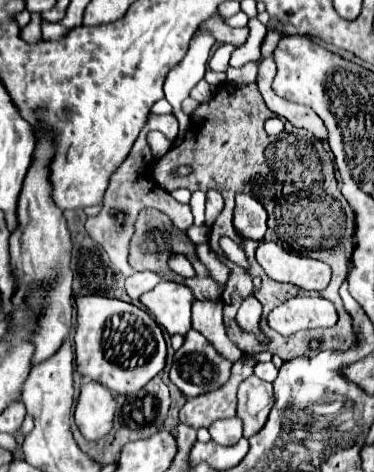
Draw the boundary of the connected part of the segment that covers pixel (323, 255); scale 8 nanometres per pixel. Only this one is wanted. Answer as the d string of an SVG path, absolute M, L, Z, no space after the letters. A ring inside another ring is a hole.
M252 83L252 85L242 85L242 87L230 87L230 85L222 85L218 87L218 91L214 93L214 97L210 101L204 101L198 105L198 109L190 115L190 125L188 125L188 131L184 135L184 141L176 147L176 149L170 149L158 163L154 163L154 179L156 183L166 189L166 191L174 191L178 187L186 187L190 191L208 191L208 189L218 189L226 201L222 213L218 215L216 223L212 225L210 229L210 235L208 235L208 243L210 247L220 255L220 245L218 245L218 239L222 235L228 235L232 241L236 241L244 253L246 253L246 259L248 259L248 269L242 269L230 261L226 261L226 265L230 267L230 281L222 293L222 299L224 299L224 327L226 327L226 333L230 337L230 341L242 351L242 353L260 353L260 351L268 351L268 353L276 353L280 355L282 359L294 359L298 355L310 355L310 349L308 349L308 343L318 337L322 339L322 347L320 349L334 349L334 351L344 351L346 347L352 349L352 345L356 343L356 333L352 329L352 317L350 313L344 309L342 305L342 299L338 295L338 289L346 277L346 259L350 257L352 253L352 239L354 239L354 211L350 211L350 205L348 201L344 199L344 195L340 193L338 185L336 185L336 179L334 179L334 167L332 167L332 161L330 161L330 155L324 147L324 143L314 137L310 131L306 129L298 129L294 127L292 123L286 121L286 127L284 131L278 135L278 137L272 137L264 131L264 121L268 117L274 117L274 113L270 113L270 109L264 105L262 101L262 95L258 91L258 85ZM178 167L190 167L192 173L190 175L176 175L174 171ZM236 193L250 193L254 199L258 199L266 211L268 211L268 231L266 231L266 241L274 241L274 243L284 243L288 245L290 249L294 249L296 253L304 255L304 257L312 257L312 259L318 259L318 261L326 261L326 265L332 267L332 281L330 285L320 291L318 295L332 301L338 309L338 325L334 325L332 329L322 329L322 331L310 331L310 333L296 333L294 337L282 337L278 335L274 329L268 327L268 323L264 323L264 333L272 339L270 345L260 345L256 343L250 335L244 335L240 331L240 327L236 325L234 317L236 317L236 311L242 303L244 297L252 295L254 293L254 287L252 287L252 279L258 277L256 275L256 259L254 259L254 249L258 247L256 241L250 241L250 239L242 239L236 231L234 231L234 225L232 225L232 209L234 209L234 199L236 199Z

